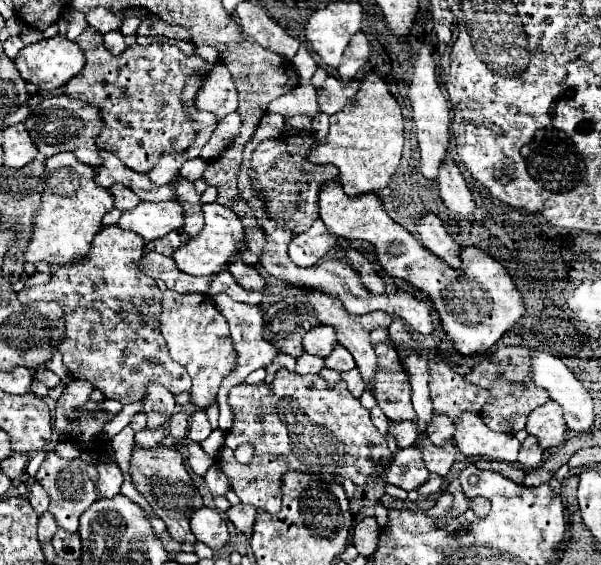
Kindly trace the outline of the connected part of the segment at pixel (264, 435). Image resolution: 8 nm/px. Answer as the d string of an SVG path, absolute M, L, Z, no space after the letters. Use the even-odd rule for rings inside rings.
M280 368L274 376L272 384L240 384L234 386L228 394L228 406L234 412L234 422L226 432L224 444L220 448L220 454L216 458L218 468L226 474L226 478L232 484L232 490L238 494L238 498L244 504L252 504L258 510L276 514L280 512L282 504L282 476L286 470L302 470L318 474L330 482L344 482L350 478L356 486L364 486L372 474L376 474L378 462L382 458L390 458L392 452L388 450L388 444L384 442L384 436L372 426L370 412L362 408L360 400L356 400L348 390L328 388L328 382L318 374L298 376L288 372L286 368ZM242 444L254 446L254 456L248 464L240 464L234 458L234 450Z

